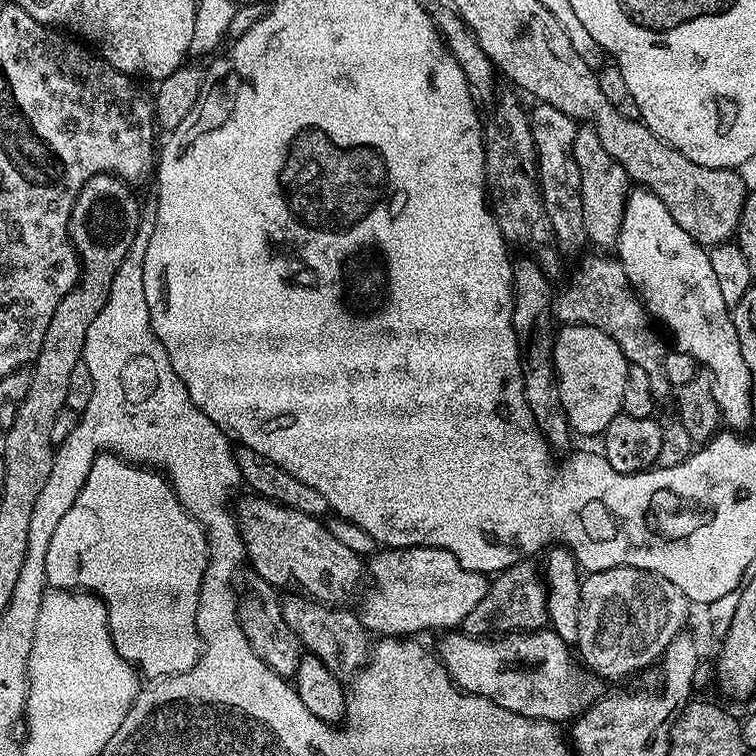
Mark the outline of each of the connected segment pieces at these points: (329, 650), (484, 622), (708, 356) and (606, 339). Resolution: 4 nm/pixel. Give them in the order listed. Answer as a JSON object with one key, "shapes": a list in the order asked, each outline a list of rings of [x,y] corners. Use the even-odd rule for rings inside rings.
{"shapes":[[[[285,595],[280,602],[286,626],[294,630],[301,645],[311,655],[318,657],[328,669],[341,678],[352,678],[370,659],[370,633],[355,611],[347,612],[344,606],[329,606],[303,595]]],[[[531,559],[520,560],[512,564],[506,570],[495,573],[491,577],[486,594],[470,614],[466,614],[462,625],[463,631],[469,636],[487,637],[489,634],[534,632],[536,629],[543,629],[548,624],[548,589],[544,583],[541,569],[532,565]]],[[[636,186],[628,193],[615,251],[632,289],[648,309],[649,317],[656,322],[661,320],[672,331],[675,351],[693,356],[697,365],[711,377],[721,421],[729,429],[744,430],[740,428],[754,420],[750,414],[754,382],[750,378],[750,366],[746,366],[746,358],[742,358],[742,346],[738,346],[730,305],[722,298],[705,245],[686,234],[686,230],[670,218],[670,210],[662,206],[659,198]]],[[[568,322],[555,333],[552,361],[556,371],[556,385],[560,405],[568,419],[568,426],[577,437],[599,437],[614,422],[622,410],[622,394],[626,390],[629,362],[618,342],[593,324]]]]}

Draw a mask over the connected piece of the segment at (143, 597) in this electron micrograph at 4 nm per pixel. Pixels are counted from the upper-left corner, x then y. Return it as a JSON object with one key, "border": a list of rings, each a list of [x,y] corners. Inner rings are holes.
{"border":[[[111,452],[97,454],[91,464],[88,465],[87,473],[84,476],[84,485],[80,492],[72,499],[71,504],[64,508],[62,518],[48,543],[46,562],[44,563],[44,579],[52,588],[79,590],[100,598],[108,615],[108,632],[112,635],[112,647],[115,648],[116,655],[121,660],[131,664],[133,669],[144,678],[147,678],[147,676],[152,676],[148,678],[177,676],[190,671],[200,661],[202,645],[200,643],[200,632],[196,629],[196,619],[198,618],[202,582],[208,570],[210,557],[208,533],[193,518],[192,514],[184,509],[183,502],[178,499],[176,491],[172,489],[169,477],[167,475],[159,476],[156,472],[159,471],[148,466],[131,463]]]}

